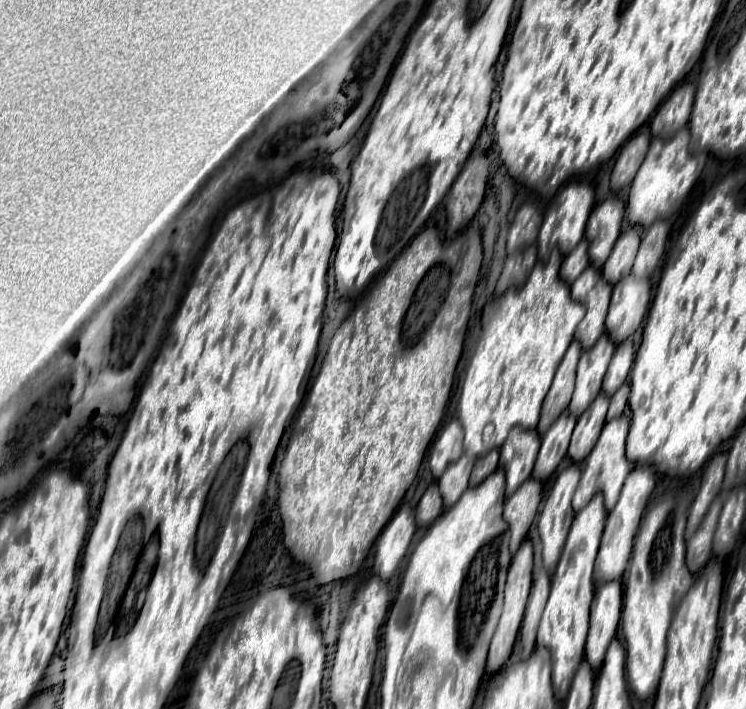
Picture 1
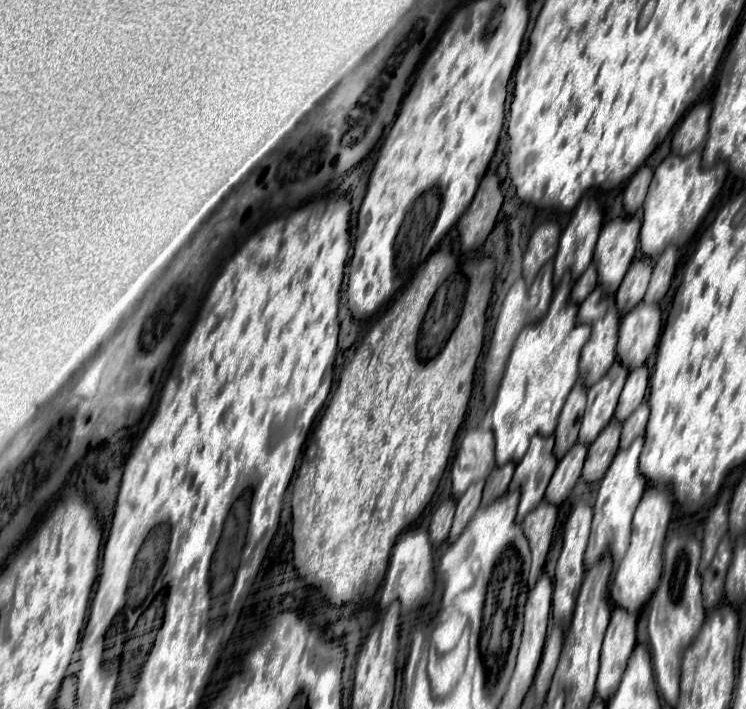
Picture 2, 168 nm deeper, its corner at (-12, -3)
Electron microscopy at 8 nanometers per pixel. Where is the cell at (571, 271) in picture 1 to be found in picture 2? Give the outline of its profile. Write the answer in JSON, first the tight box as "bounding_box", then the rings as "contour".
{"bounding_box":[570,265,598,305],"contour":[[[590,265],[590,267],[584,271],[584,275],[582,275],[582,277],[574,283],[574,287],[572,287],[572,295],[570,295],[572,303],[574,303],[574,305],[580,305],[580,303],[596,289],[596,285],[598,285],[596,267]]]}

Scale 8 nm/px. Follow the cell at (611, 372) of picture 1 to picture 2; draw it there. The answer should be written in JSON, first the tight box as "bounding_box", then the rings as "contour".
{"bounding_box":[614,367,648,423],"contour":[[[646,367],[632,369],[628,373],[628,381],[620,395],[620,403],[618,403],[618,409],[614,415],[616,421],[624,423],[636,411],[636,407],[642,403],[642,399],[646,395],[646,389],[648,389],[648,369]]]}

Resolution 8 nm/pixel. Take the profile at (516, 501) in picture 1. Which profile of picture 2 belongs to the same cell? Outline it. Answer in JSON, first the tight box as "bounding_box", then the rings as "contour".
{"bounding_box":[522,501,556,589],"contour":[[[542,501],[534,511],[528,513],[522,525],[532,549],[532,569],[530,569],[530,579],[528,579],[528,585],[532,589],[544,569],[544,561],[552,543],[552,533],[556,525],[556,507],[548,501]]]}

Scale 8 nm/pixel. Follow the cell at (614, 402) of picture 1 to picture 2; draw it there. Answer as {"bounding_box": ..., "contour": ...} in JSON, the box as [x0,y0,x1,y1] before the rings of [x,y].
{"bounding_box":[620,399,650,449],"contour":[[[644,399],[640,409],[636,409],[636,413],[632,413],[632,417],[628,417],[628,421],[622,425],[622,439],[620,439],[622,449],[630,447],[636,437],[644,435],[648,417],[650,417],[650,407],[648,407],[648,401]]]}

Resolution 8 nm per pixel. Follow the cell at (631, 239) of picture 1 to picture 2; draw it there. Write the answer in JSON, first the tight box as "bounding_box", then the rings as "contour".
{"bounding_box":[616,259,652,315],"contour":[[[642,259],[642,261],[632,263],[632,269],[628,269],[616,293],[616,307],[620,315],[630,313],[644,299],[644,293],[650,281],[650,273],[652,273],[652,261]]]}

